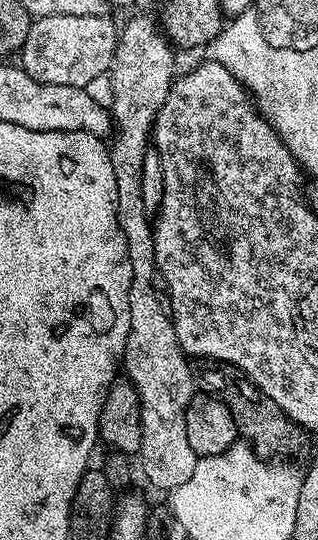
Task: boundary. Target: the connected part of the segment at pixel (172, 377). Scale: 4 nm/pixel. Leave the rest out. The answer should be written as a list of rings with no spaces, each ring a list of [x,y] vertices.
[[[135,16],[127,25],[122,25],[121,31],[117,36],[117,43],[115,45],[115,56],[111,59],[111,67],[109,69],[109,75],[111,77],[111,102],[109,105],[110,111],[113,113],[113,124],[117,129],[119,128],[119,137],[115,140],[115,145],[110,145],[109,151],[111,153],[111,161],[113,162],[113,178],[117,178],[117,222],[121,226],[121,234],[125,234],[125,242],[127,243],[127,249],[129,250],[129,266],[131,267],[131,285],[129,286],[129,338],[125,342],[125,350],[123,351],[123,362],[121,365],[122,371],[125,373],[126,379],[131,381],[131,385],[139,392],[139,405],[141,406],[141,446],[137,453],[137,464],[143,467],[143,476],[152,484],[155,488],[164,488],[164,490],[170,490],[181,486],[184,482],[189,482],[189,478],[193,478],[193,470],[197,466],[197,462],[200,457],[195,455],[193,446],[189,446],[189,434],[185,430],[185,410],[189,406],[193,395],[193,368],[189,363],[188,357],[183,351],[183,347],[179,344],[179,339],[175,333],[175,322],[171,318],[168,305],[165,303],[164,297],[158,296],[155,293],[155,280],[157,281],[157,269],[155,266],[155,247],[153,246],[153,234],[155,229],[153,227],[152,217],[149,215],[147,207],[145,206],[145,198],[143,197],[143,191],[141,190],[141,170],[143,169],[143,162],[146,156],[146,150],[153,140],[153,129],[155,127],[155,115],[159,113],[159,110],[165,98],[169,94],[171,85],[176,79],[177,71],[175,72],[175,55],[177,55],[176,49],[173,47],[170,40],[163,35],[163,29],[151,16]]]

